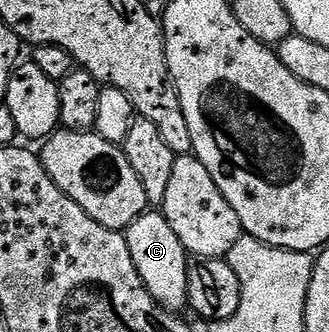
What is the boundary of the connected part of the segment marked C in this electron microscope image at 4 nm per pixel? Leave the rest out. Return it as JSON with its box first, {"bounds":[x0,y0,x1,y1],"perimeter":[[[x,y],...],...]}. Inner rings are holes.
{"bounds":[126,211,190,311],"perimeter":[[[146,211],[126,230],[130,259],[134,259],[134,267],[138,267],[138,275],[150,291],[150,295],[163,309],[180,311],[188,305],[188,263],[190,254],[182,247],[182,239],[174,235],[174,227],[170,227],[163,212]]]}

